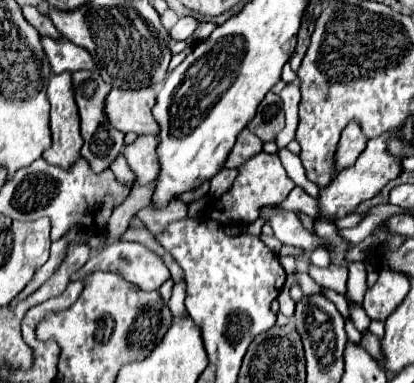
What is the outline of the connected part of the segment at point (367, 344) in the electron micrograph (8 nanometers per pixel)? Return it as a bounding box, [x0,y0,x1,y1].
[361,332,383,364]

